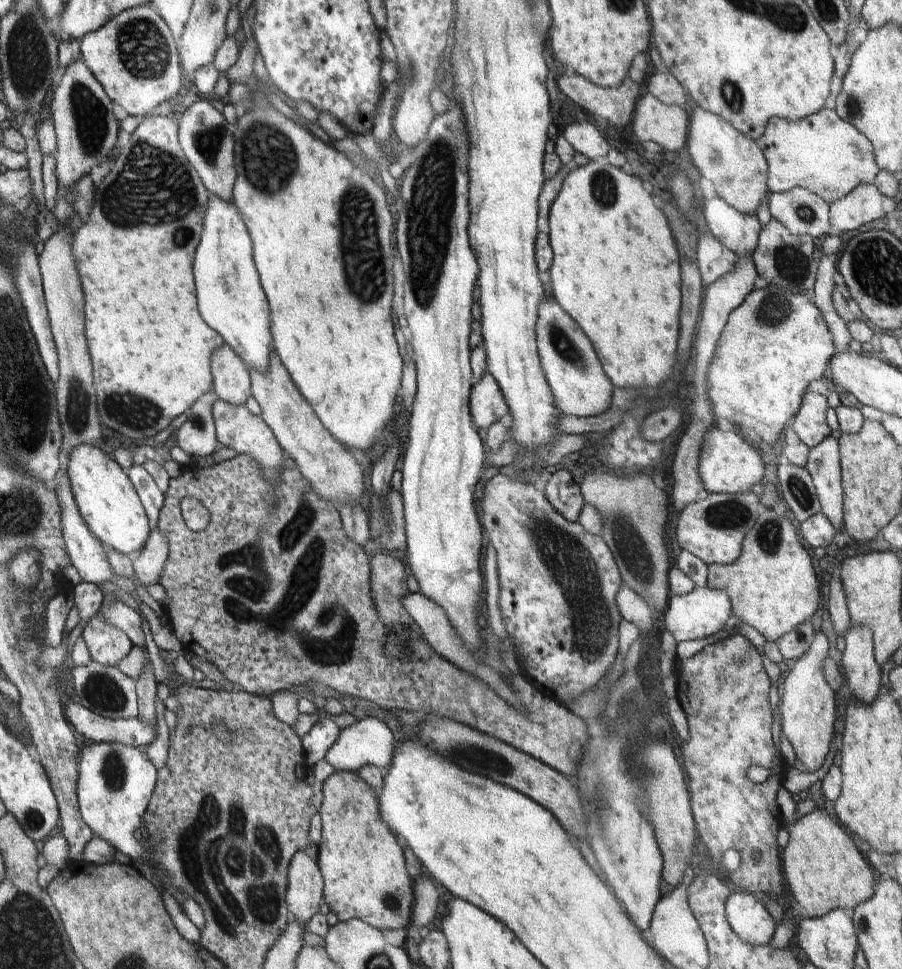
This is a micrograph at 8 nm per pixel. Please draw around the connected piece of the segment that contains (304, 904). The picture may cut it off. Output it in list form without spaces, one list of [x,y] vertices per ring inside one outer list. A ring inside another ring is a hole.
[[[295,852],[287,868],[287,890],[285,902],[291,920],[295,920],[303,930],[309,920],[319,914],[323,898],[323,876],[317,862],[313,862],[305,852]]]

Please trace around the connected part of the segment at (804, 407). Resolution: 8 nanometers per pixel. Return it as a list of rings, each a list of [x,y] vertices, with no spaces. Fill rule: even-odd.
[[[805,392],[805,396],[801,400],[801,408],[791,422],[793,432],[805,446],[809,446],[809,450],[831,436],[831,430],[825,424],[827,408],[829,408],[827,398],[823,394]]]

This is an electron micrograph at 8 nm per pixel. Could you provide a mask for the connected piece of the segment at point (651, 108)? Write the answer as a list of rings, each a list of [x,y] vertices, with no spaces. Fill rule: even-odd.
[[[645,94],[635,102],[631,130],[639,142],[651,140],[663,148],[663,152],[677,152],[689,132],[689,116],[679,106],[661,104],[655,96]]]

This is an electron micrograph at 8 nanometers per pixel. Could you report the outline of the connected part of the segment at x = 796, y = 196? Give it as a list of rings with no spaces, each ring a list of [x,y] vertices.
[[[793,188],[783,194],[767,194],[771,220],[781,222],[793,236],[819,238],[833,234],[829,224],[829,204],[817,194]]]

